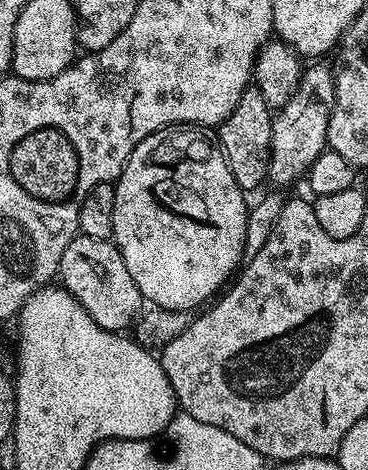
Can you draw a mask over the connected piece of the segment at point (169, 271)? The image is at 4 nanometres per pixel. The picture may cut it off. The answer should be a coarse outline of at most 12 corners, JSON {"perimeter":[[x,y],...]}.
{"perimeter":[[184,125],[114,184],[111,240],[153,308],[189,313],[242,263],[250,203]]}

